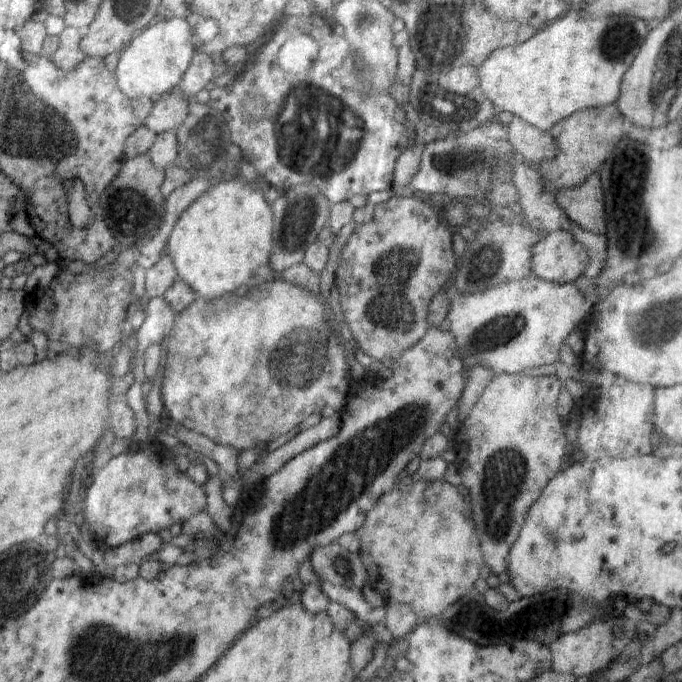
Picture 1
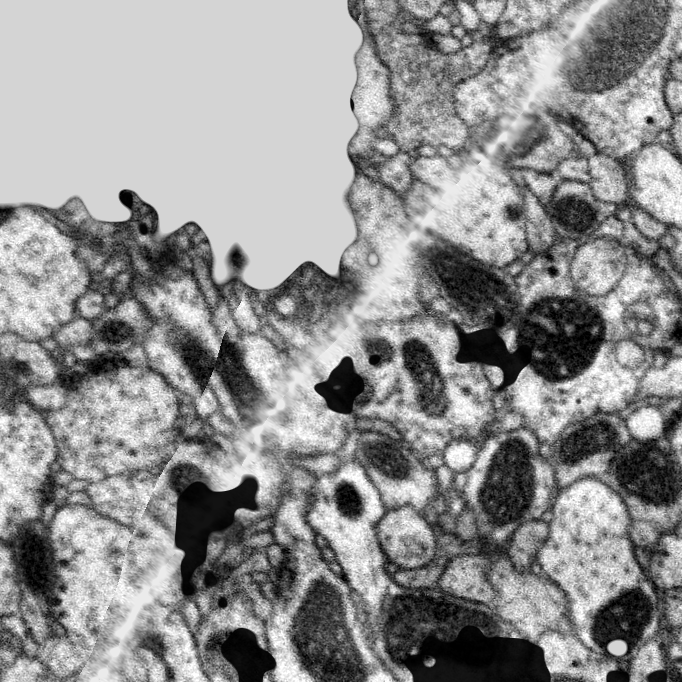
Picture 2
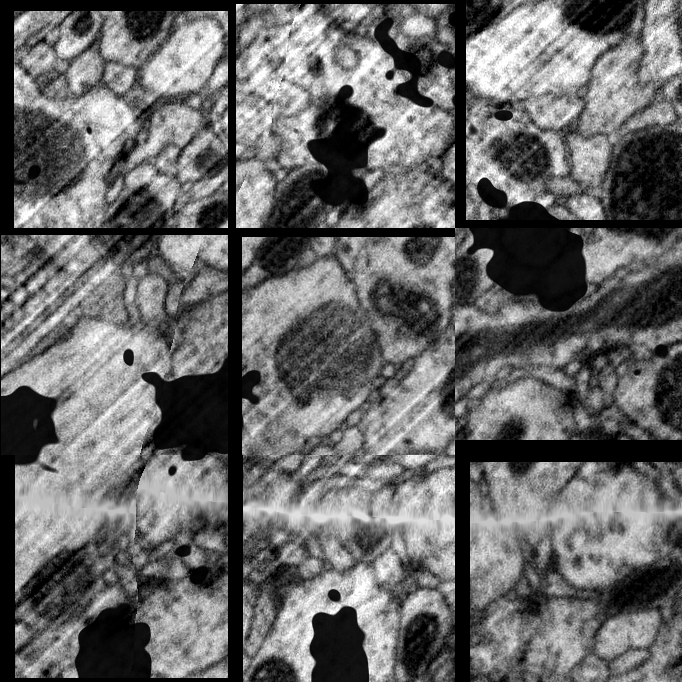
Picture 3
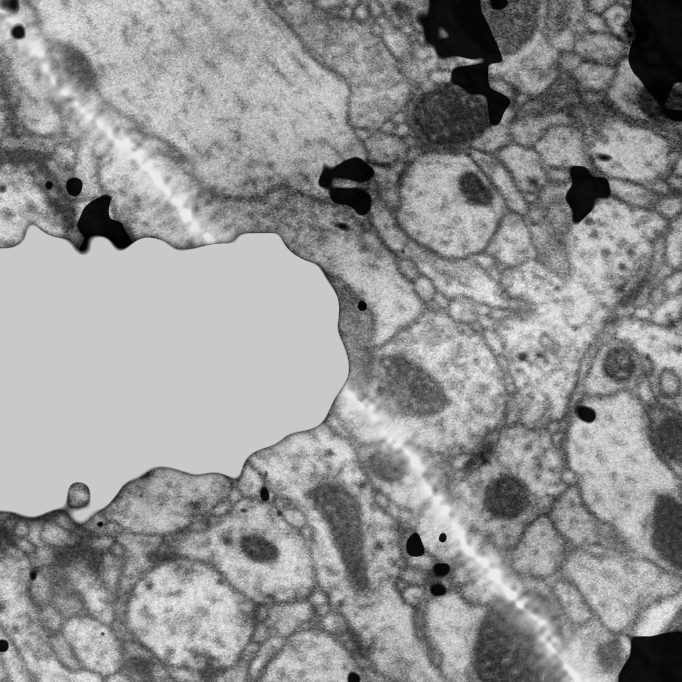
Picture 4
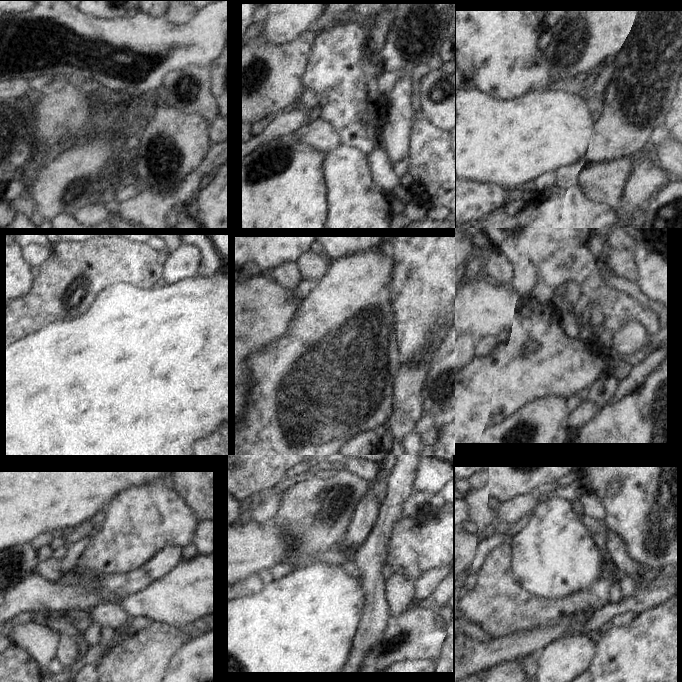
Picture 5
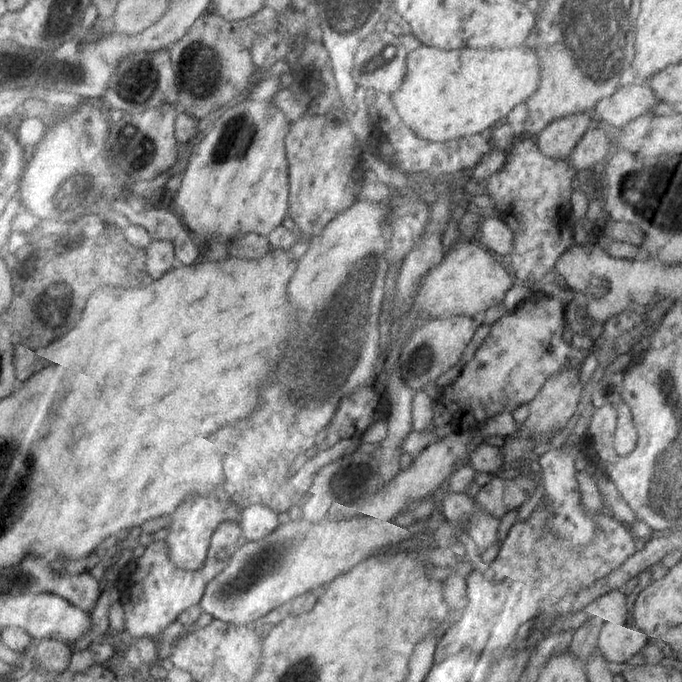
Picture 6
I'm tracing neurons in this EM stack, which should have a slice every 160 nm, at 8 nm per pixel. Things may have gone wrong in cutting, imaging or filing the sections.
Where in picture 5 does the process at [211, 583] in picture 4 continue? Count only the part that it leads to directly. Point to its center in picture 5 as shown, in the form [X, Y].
[555, 555]

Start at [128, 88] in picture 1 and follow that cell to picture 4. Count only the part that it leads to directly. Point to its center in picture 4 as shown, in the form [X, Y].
[629, 152]

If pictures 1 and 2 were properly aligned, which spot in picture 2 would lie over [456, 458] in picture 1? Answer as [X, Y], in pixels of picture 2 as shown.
[208, 435]

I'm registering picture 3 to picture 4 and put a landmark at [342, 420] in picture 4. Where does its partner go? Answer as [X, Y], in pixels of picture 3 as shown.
[418, 354]

